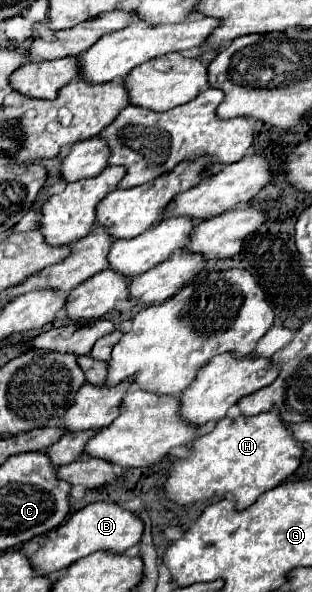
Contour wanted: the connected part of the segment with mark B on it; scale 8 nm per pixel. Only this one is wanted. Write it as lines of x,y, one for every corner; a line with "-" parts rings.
95,502
71,514
71,518
65,524
51,530
47,534
47,540
39,546
35,554
29,556
29,560
39,576
51,576
55,572
65,570
79,558
85,558
99,550
121,554
127,548
135,546
141,540
141,534
143,534
143,522
139,522
139,518
135,518
131,510
125,510
113,502

